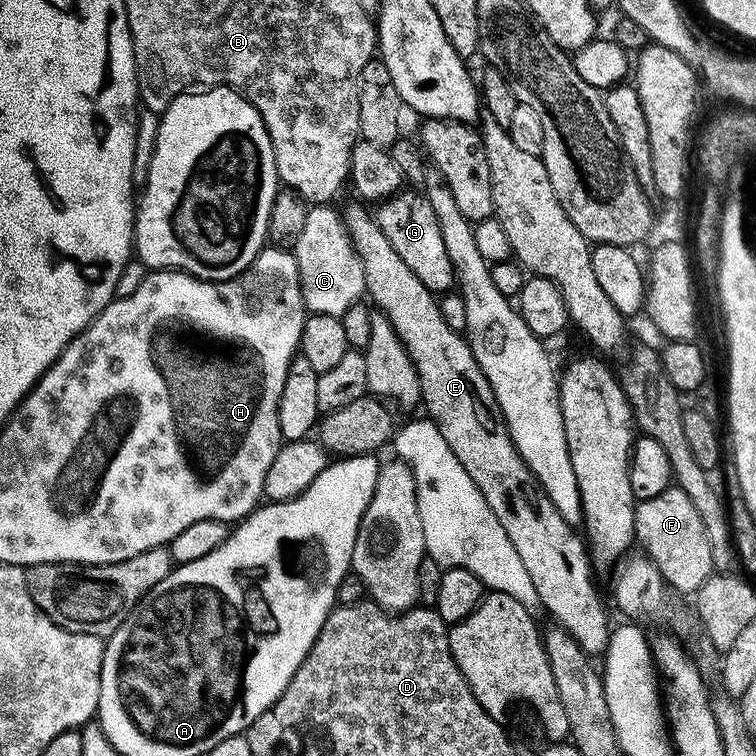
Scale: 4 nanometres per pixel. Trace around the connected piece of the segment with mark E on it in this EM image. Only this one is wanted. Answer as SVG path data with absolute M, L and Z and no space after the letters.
M355 203L343 209L342 215L348 237L364 263L364 287L367 295L372 295L371 303L394 326L418 370L420 398L422 408L428 411L425 412L427 419L438 426L438 432L446 438L450 450L454 450L454 457L470 474L505 528L547 614L549 612L556 619L553 621L576 639L589 657L599 657L607 650L610 625L608 612L592 581L594 569L581 533L558 514L548 495L532 477L526 462L522 462L508 427L504 425L504 415L500 413L494 390L490 390L486 374L482 374L472 357L467 339L442 322L437 297L421 282L418 274L398 258L398 250L386 242L373 213L367 212L363 203Z

